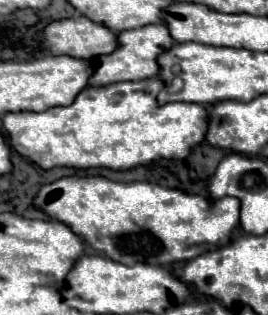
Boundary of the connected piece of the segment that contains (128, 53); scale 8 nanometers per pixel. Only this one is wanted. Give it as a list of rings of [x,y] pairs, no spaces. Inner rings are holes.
[[[148,24],[142,28],[120,32],[120,50],[114,50],[104,58],[96,58],[96,72],[90,78],[90,86],[106,86],[124,80],[146,80],[156,76],[160,72],[158,56],[170,50],[174,44],[176,42],[172,40],[168,26],[164,24]]]

